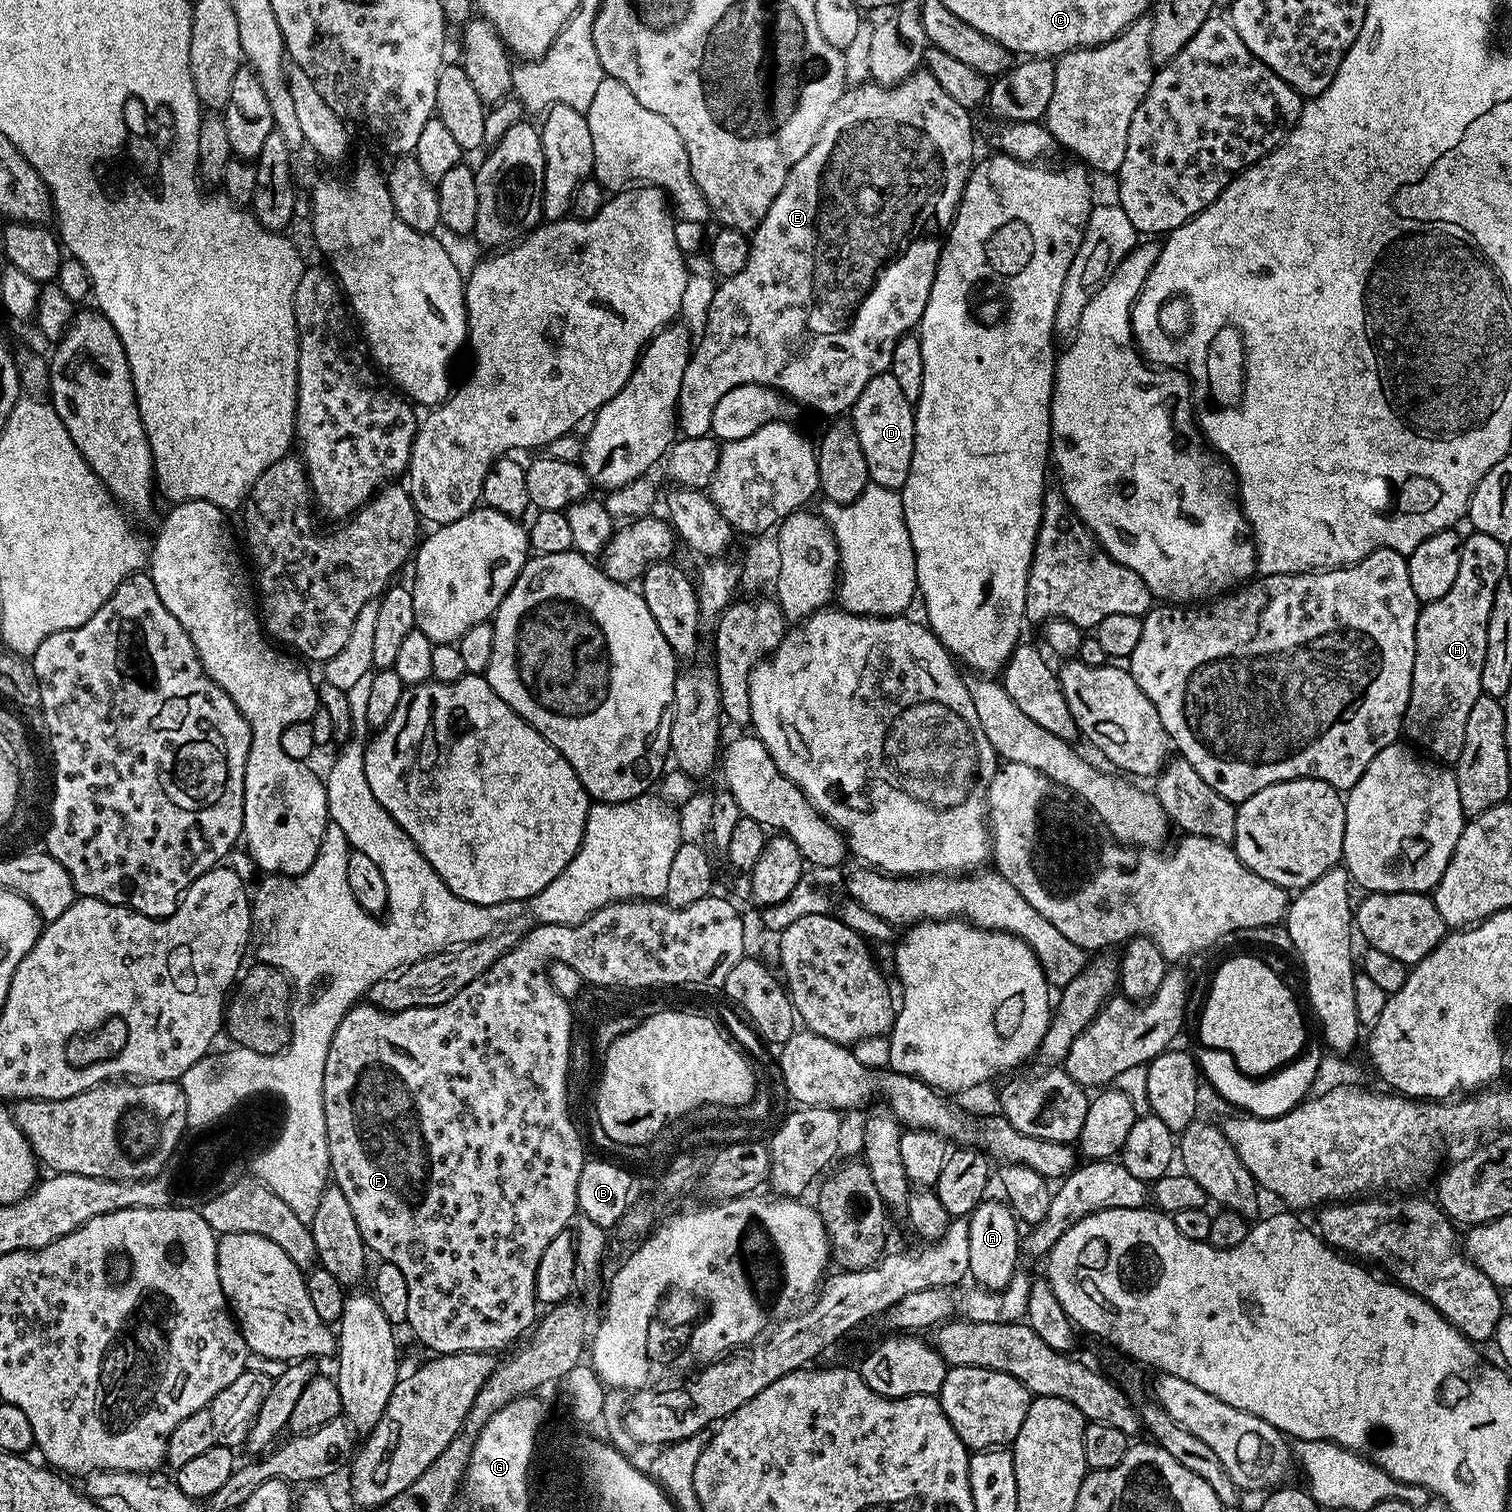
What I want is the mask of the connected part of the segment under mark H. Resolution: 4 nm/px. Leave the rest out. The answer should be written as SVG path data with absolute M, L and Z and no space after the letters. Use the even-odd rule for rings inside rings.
M1472 530L1469 531L1469 536L1466 535L1460 541L1460 557L1458 558L1458 578L1454 578L1454 586L1450 586L1450 590L1446 590L1446 594L1442 594L1442 598L1437 600L1429 600L1427 603L1421 607L1420 613L1418 614L1418 622L1416 623L1416 649L1414 650L1414 674L1412 675L1412 685L1410 686L1410 702L1406 706L1406 714L1404 715L1404 722L1402 725L1403 735L1409 736L1410 739L1416 740L1415 747L1417 749L1425 748L1429 752L1427 755L1429 757L1435 758L1440 762L1455 762L1455 760L1460 756L1460 751L1464 745L1464 739L1466 738L1466 718L1470 718L1470 706L1474 706L1474 702L1479 696L1482 695L1480 687L1482 686L1482 662L1486 662L1486 630L1488 629L1488 619L1490 618L1490 606L1494 602L1494 590L1498 586L1500 580L1505 579L1506 573L1504 572L1508 568L1508 551L1509 549L1502 542L1498 542L1498 538L1490 538L1490 534L1482 534L1481 532Z

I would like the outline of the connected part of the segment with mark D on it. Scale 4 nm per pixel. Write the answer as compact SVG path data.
M891 371L878 374L866 382L866 390L858 398L858 402L850 410L850 419L858 434L858 442L862 442L862 454L866 454L868 478L871 483L883 488L903 489L906 478L910 474L910 462L914 454L914 434L916 433L916 414L913 401L902 394L902 386L892 377Z

